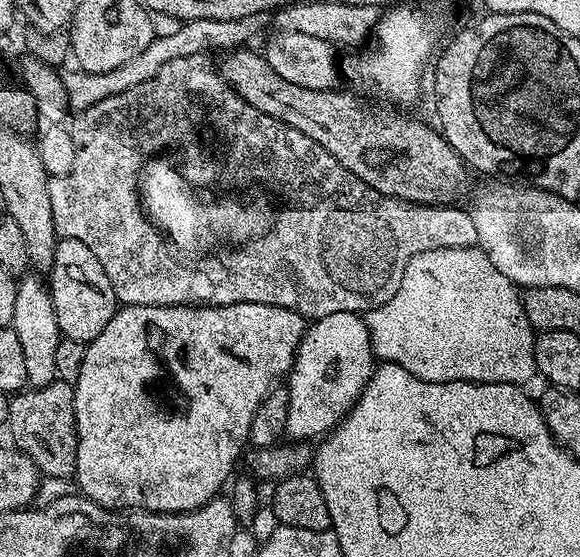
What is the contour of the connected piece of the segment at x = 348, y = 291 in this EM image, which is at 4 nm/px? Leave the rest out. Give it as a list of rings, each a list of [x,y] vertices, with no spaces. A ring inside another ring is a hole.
[[[202,53],[169,60],[169,64],[149,80],[93,104],[93,108],[78,111],[74,115],[74,129],[87,131],[75,134],[79,149],[77,160],[73,160],[69,173],[49,181],[49,204],[53,204],[56,235],[81,240],[81,244],[101,260],[101,268],[105,268],[105,276],[109,276],[113,284],[116,303],[123,306],[228,306],[256,302],[289,308],[307,320],[333,316],[333,312],[359,314],[393,300],[413,256],[437,248],[465,248],[478,243],[477,227],[466,209],[458,210],[460,207],[455,204],[420,206],[369,188],[369,184],[353,176],[328,150],[321,148],[317,140],[273,116],[265,116],[265,112],[257,112],[253,104],[241,100],[219,75],[216,63],[207,57]],[[203,118],[223,137],[223,170],[229,181],[260,182],[287,198],[295,198],[295,210],[287,206],[280,214],[278,211],[271,229],[254,244],[235,248],[227,258],[227,266],[223,262],[199,262],[194,266],[174,258],[168,239],[147,217],[139,197],[139,176],[145,165],[143,146],[187,146],[183,150],[181,170],[192,184],[200,182],[207,186],[218,176],[218,160],[209,151],[195,146]]]

